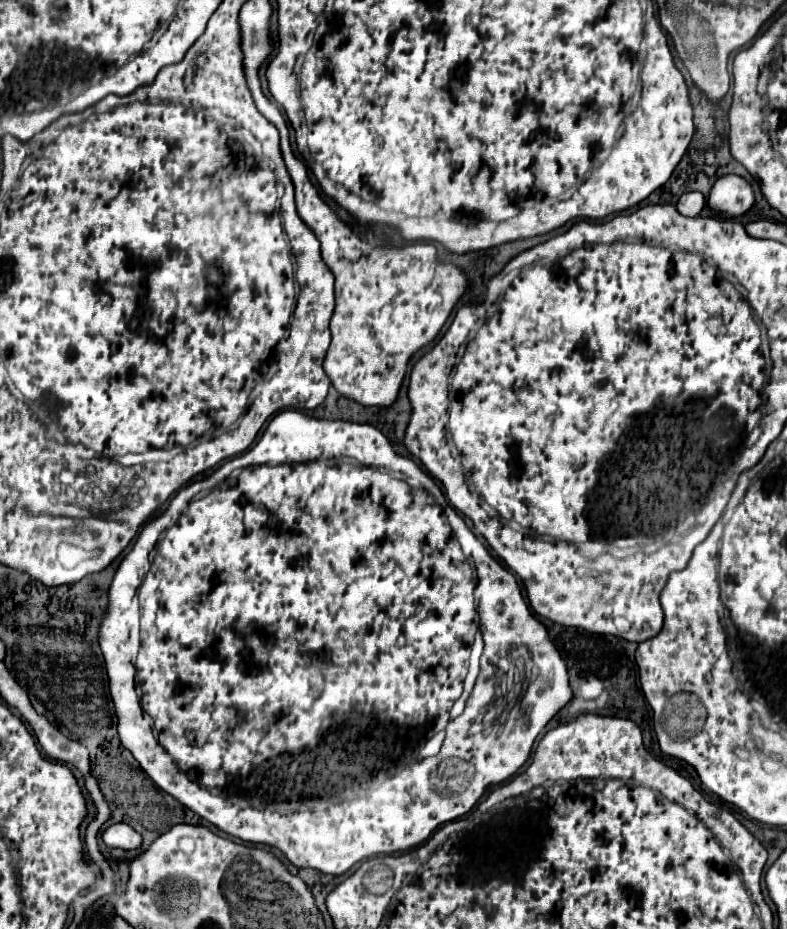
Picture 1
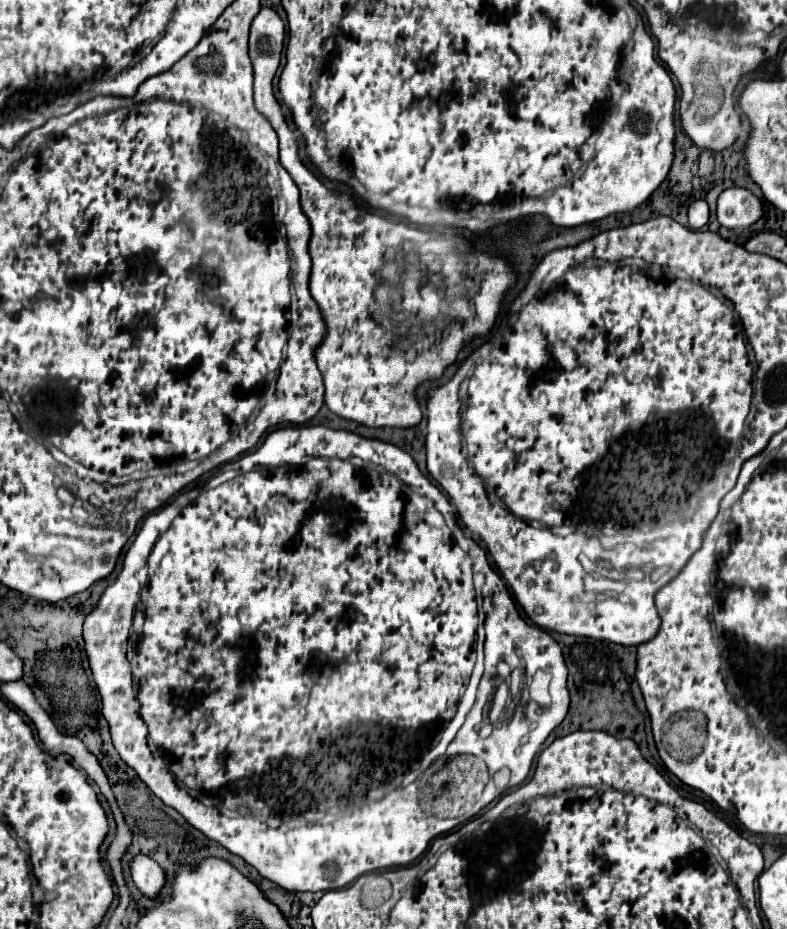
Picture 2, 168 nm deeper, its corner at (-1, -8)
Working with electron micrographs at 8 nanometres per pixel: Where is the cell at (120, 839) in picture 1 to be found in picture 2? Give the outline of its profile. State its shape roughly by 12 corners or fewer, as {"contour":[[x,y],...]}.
{"contour":[[148,856],[130,862],[134,884],[156,898],[164,886],[164,870]]}

